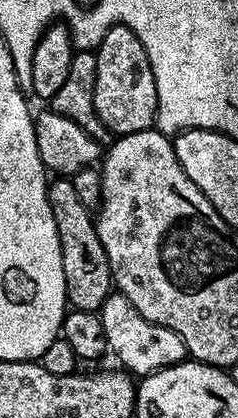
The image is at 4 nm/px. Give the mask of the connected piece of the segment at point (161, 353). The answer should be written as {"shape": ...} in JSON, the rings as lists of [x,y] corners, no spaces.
{"shape":[[[112,291],[98,310],[101,326],[105,326],[107,351],[119,359],[118,367],[126,370],[132,377],[142,378],[157,370],[165,370],[174,364],[181,364],[188,359],[187,347],[182,338],[165,326],[141,318],[141,314],[127,301],[119,291]]]}

